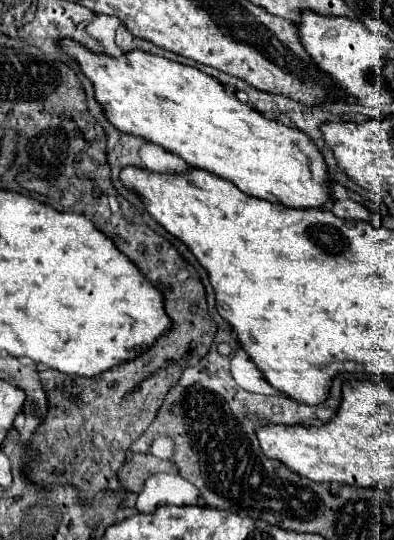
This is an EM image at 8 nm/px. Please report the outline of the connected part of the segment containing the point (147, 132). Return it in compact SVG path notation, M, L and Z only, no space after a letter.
M67 42L63 50L79 62L85 76L95 84L95 98L103 104L109 122L117 130L141 136L147 142L181 156L193 168L227 178L243 192L275 204L289 208L325 208L333 200L325 158L311 138L297 128L287 128L281 122L267 120L249 104L239 102L233 90L227 90L209 74L147 52L129 52L121 58L113 58L107 54L87 54L87 50L83 50L83 46L75 46L75 42Z

